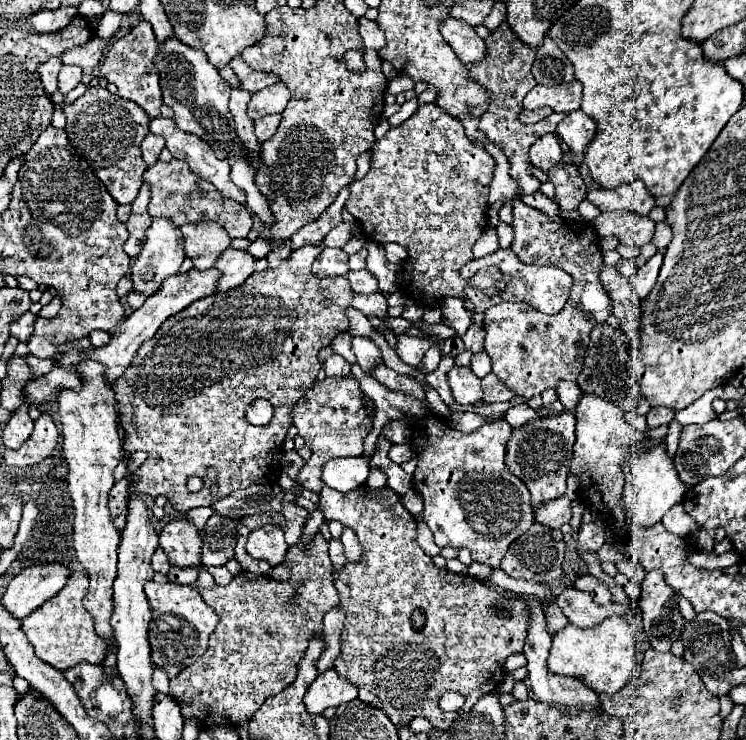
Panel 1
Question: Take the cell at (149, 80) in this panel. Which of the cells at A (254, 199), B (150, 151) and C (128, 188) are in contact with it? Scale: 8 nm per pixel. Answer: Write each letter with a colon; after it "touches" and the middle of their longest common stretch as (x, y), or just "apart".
A: touches (159, 74)
B: apart
C: touches (135, 103)

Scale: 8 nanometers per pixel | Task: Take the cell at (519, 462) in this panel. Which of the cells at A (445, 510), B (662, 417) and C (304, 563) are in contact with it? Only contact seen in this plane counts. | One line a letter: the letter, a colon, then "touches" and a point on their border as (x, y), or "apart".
A: touches (515, 474)
B: apart
C: apart

